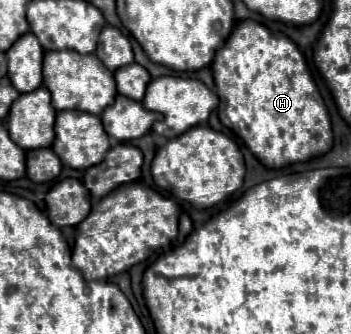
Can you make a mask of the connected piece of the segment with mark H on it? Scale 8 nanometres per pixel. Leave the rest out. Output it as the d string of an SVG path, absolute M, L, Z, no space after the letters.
M253 19L239 21L229 35L229 41L225 41L225 45L217 51L211 69L215 79L215 91L221 99L217 109L219 121L227 129L231 129L265 167L283 167L297 161L309 161L311 157L323 155L331 149L333 131L329 113L301 51L289 37L275 37L265 25Z

